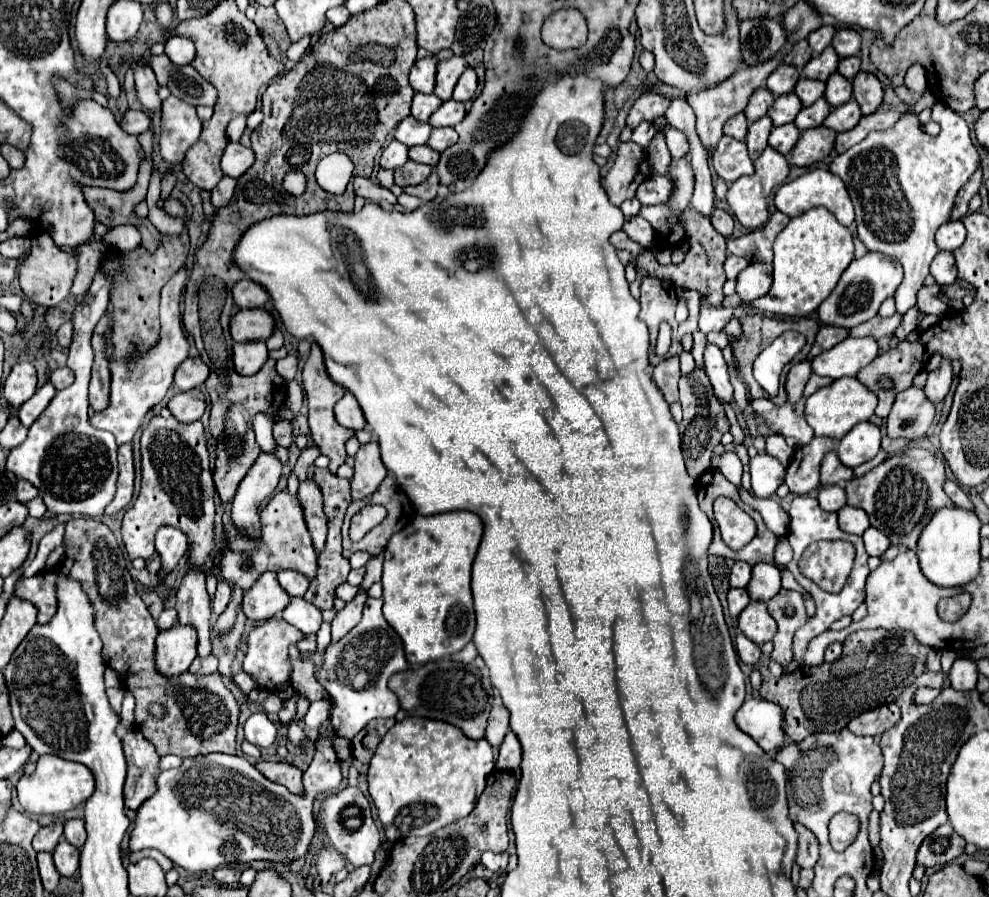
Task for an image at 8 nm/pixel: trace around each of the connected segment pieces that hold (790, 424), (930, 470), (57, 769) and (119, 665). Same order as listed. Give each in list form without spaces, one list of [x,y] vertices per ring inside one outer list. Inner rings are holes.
[[[752,399],[752,409],[754,415],[760,417],[768,429],[772,429],[772,433],[778,433],[782,437],[796,437],[800,445],[808,445],[808,441],[814,437],[814,431],[806,419],[796,417],[794,407],[788,403],[776,407],[770,399]]]
[[[906,449],[888,457],[864,477],[846,481],[844,489],[848,495],[848,505],[864,509],[870,517],[870,525],[888,535],[892,545],[916,549],[920,531],[928,525],[934,511],[954,507],[942,489],[942,473],[944,463],[940,457],[928,449]]]
[[[42,755],[36,763],[36,771],[30,777],[28,775],[20,777],[16,791],[22,807],[28,813],[56,815],[56,813],[66,813],[78,807],[82,801],[86,801],[94,793],[94,779],[90,769],[80,763],[72,763],[56,755]]]
[[[70,519],[66,523],[64,547],[72,553],[68,557],[74,561],[70,575],[82,583],[96,609],[96,629],[104,643],[104,663],[118,671],[122,685],[136,697],[136,729],[156,745],[160,755],[172,753],[182,759],[208,753],[234,755],[238,705],[234,695],[224,685],[222,675],[182,673],[174,679],[168,679],[156,671],[154,641],[158,627],[136,591],[136,583],[126,569],[126,561],[120,553],[114,533],[96,519]],[[152,701],[158,701],[166,707],[166,717],[156,719],[150,715],[148,705]]]

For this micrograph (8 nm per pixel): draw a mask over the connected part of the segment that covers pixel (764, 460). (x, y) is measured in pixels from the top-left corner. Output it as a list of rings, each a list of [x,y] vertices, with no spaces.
[[[760,453],[750,459],[750,477],[752,477],[752,491],[756,497],[770,497],[776,489],[784,483],[786,469],[780,465],[778,459],[770,457],[768,453]]]

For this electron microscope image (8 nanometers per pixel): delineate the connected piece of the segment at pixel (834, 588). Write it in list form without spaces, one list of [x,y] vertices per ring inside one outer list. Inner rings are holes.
[[[820,541],[806,547],[798,569],[828,593],[842,591],[854,563],[856,549],[848,541]]]

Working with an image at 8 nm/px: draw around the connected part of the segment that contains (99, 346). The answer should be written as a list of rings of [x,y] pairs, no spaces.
[[[104,335],[92,337],[94,347],[94,367],[92,367],[92,379],[90,379],[90,407],[94,411],[102,411],[108,407],[108,387],[110,387],[110,367],[106,357],[106,339]]]

